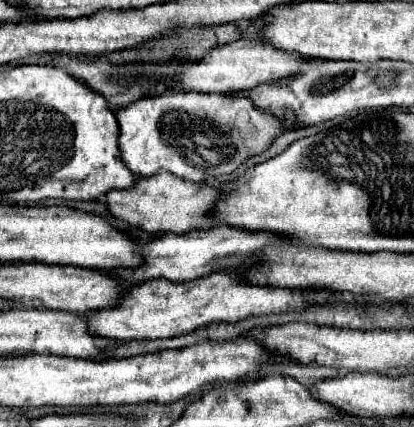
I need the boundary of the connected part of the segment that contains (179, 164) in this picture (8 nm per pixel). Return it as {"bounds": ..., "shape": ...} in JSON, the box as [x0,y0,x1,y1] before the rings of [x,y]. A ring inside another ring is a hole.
{"bounds":[115,89,291,183],"shape":[[[181,89],[163,91],[159,95],[149,95],[135,103],[129,103],[119,111],[115,111],[115,119],[119,123],[121,159],[135,175],[149,177],[165,169],[181,179],[195,183],[233,173],[241,163],[247,161],[247,157],[265,151],[271,145],[271,141],[277,135],[281,135],[287,125],[291,125],[291,119],[279,121],[271,115],[265,115],[263,111],[253,109],[251,99],[247,97],[203,95],[203,93],[187,93]]]}

